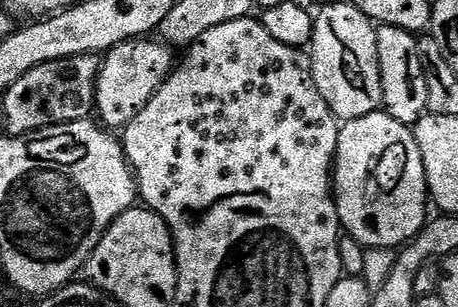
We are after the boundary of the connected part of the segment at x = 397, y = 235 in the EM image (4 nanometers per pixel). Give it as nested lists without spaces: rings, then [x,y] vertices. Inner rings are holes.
[[[385,110],[373,111],[368,117],[348,119],[341,124],[338,148],[332,168],[332,190],[338,204],[341,230],[367,249],[398,249],[416,238],[428,222],[428,192],[424,161],[414,140],[414,132],[396,121]]]

